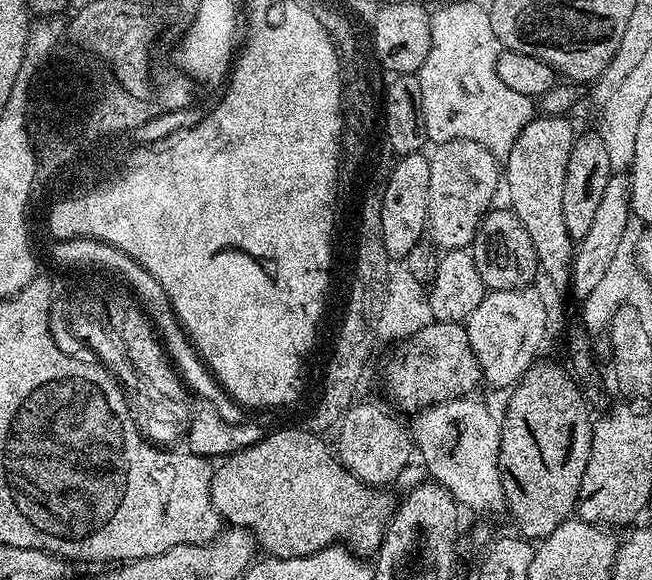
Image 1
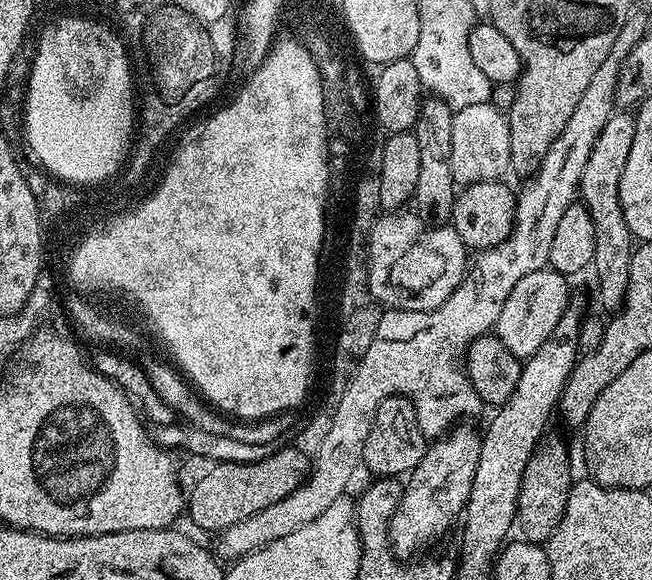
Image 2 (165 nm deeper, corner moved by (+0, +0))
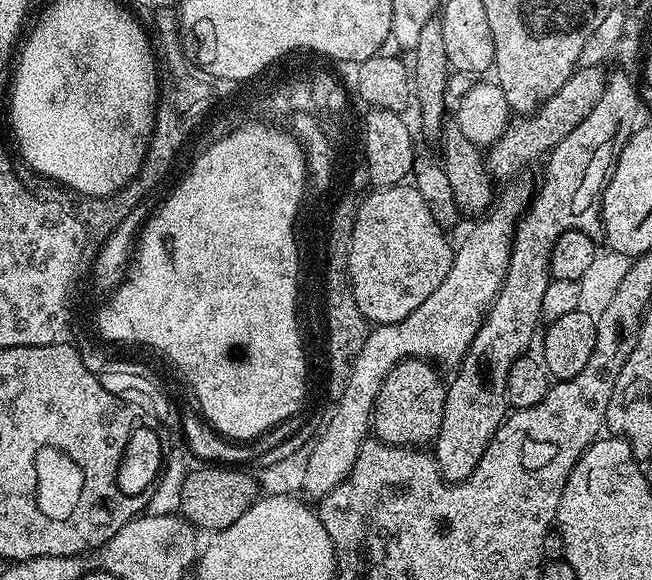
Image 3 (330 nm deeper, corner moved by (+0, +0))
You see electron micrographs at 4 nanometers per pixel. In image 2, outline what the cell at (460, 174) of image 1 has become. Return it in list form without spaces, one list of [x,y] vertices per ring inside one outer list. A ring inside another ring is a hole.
[[[489,102],[455,109],[452,118],[454,142],[450,142],[450,166],[457,185],[467,186],[487,180],[499,180],[509,175],[512,163],[508,117],[494,105],[495,103]]]

